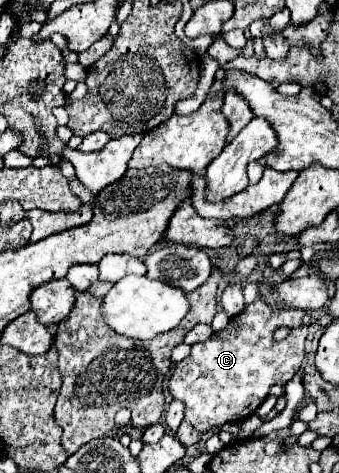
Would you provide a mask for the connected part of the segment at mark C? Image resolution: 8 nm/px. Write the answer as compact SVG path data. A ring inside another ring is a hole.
M258 296L238 316L230 318L224 330L212 334L206 342L192 344L192 354L186 360L176 364L168 382L172 397L185 404L184 418L176 432L176 438L184 446L198 444L202 440L202 434L210 430L212 426L222 426L228 422L242 422L244 418L252 416L256 408L266 400L270 386L274 384L284 386L300 370L302 360L306 356L304 342L308 336L308 328L302 324L302 316L304 316L304 310L300 308L272 308L264 298ZM282 326L290 328L290 334L284 340L276 342L274 332Z

